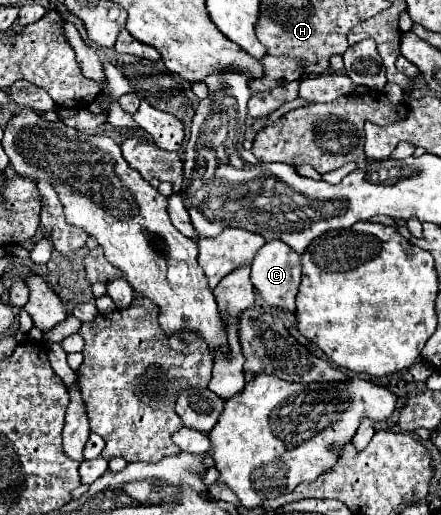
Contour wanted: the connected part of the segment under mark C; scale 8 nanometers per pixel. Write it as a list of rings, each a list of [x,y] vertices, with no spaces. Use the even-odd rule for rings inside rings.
[[[269,241],[265,243],[253,263],[251,263],[251,281],[257,289],[257,293],[273,307],[283,307],[289,311],[295,311],[295,295],[297,289],[301,285],[301,255],[295,253],[293,249],[289,249],[289,245],[285,245],[283,241]]]

